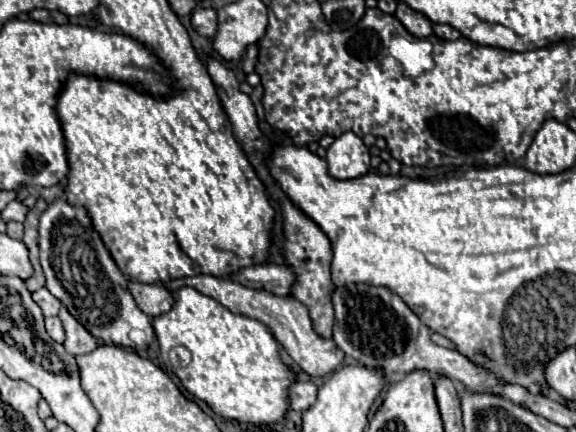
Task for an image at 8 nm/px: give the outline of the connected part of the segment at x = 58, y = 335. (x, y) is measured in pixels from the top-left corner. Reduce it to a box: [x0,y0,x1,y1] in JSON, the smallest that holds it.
[46,316,64,342]

